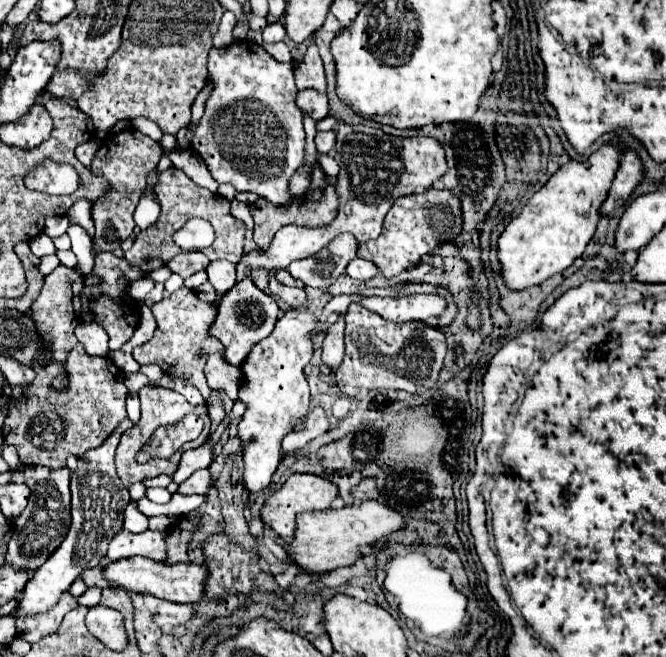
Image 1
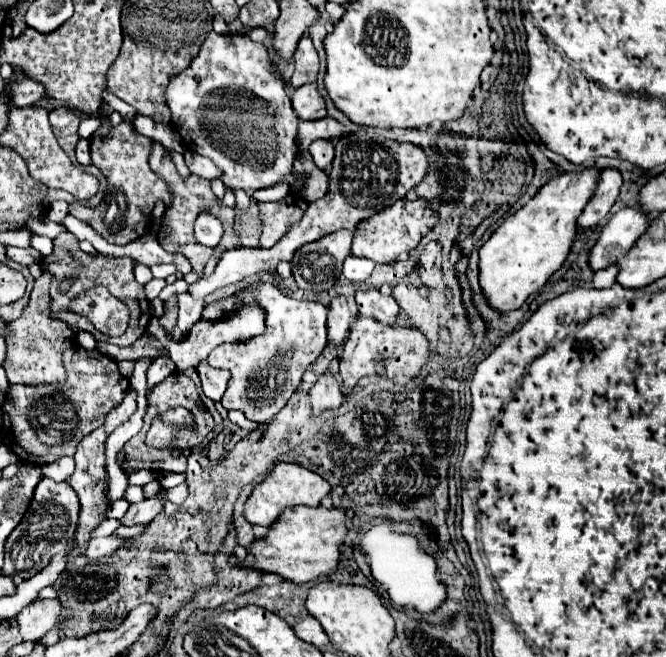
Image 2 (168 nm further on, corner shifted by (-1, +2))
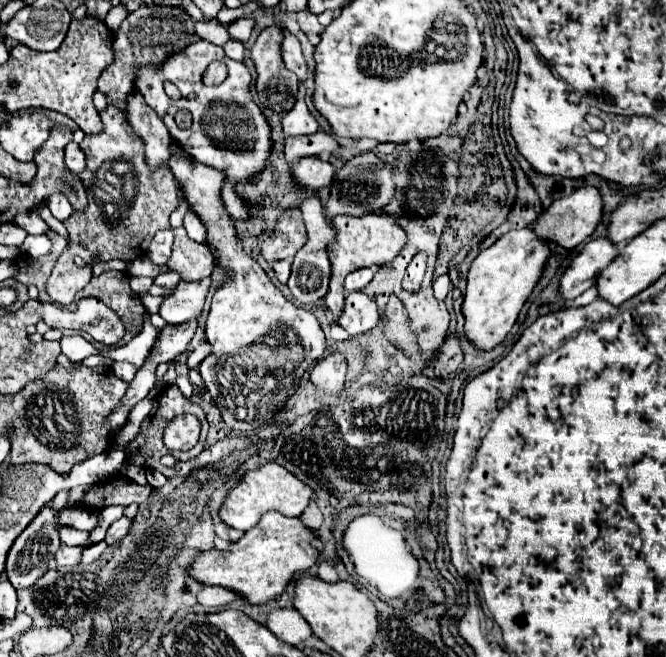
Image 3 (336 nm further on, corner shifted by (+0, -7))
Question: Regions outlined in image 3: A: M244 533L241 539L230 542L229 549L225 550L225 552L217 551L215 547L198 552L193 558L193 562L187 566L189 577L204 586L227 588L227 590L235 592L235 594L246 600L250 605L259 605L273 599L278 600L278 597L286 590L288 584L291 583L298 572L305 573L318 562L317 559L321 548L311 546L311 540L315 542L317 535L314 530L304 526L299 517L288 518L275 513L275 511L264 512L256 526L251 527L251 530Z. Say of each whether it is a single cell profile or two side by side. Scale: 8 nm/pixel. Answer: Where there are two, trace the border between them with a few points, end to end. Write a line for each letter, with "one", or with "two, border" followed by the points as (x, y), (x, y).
A: one

